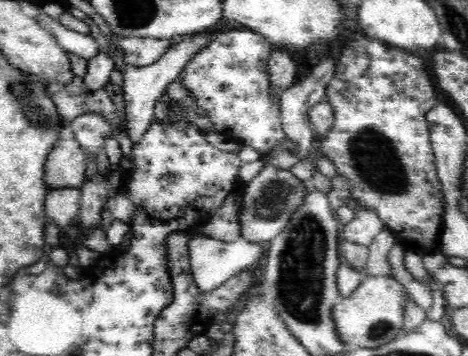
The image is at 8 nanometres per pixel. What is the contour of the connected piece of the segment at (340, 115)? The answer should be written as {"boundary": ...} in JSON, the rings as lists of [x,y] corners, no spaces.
{"boundary":[[[364,32],[364,34],[354,34],[346,46],[342,48],[342,56],[338,58],[338,64],[335,64],[335,70],[332,80],[326,86],[326,98],[332,105],[335,112],[335,121],[332,124],[332,128],[328,130],[328,134],[321,138],[320,152],[323,155],[332,159],[334,165],[336,165],[337,174],[340,177],[348,177],[350,179],[350,187],[352,187],[351,198],[356,201],[357,206],[370,210],[372,208],[377,214],[386,228],[390,228],[393,234],[397,237],[402,248],[405,252],[408,250],[414,251],[419,255],[430,253],[438,250],[438,243],[441,233],[441,228],[444,222],[445,215],[445,202],[443,199],[443,190],[441,189],[441,182],[437,175],[437,166],[435,165],[435,154],[432,148],[430,140],[430,129],[426,122],[427,112],[434,108],[434,104],[442,102],[440,100],[440,94],[438,94],[438,88],[436,86],[436,80],[434,80],[434,73],[431,68],[428,68],[426,60],[422,56],[416,56],[412,54],[412,50],[408,52],[402,52],[398,50],[398,47],[390,46],[390,44],[384,44],[383,41],[378,40],[380,36],[374,37],[372,32]]]}

